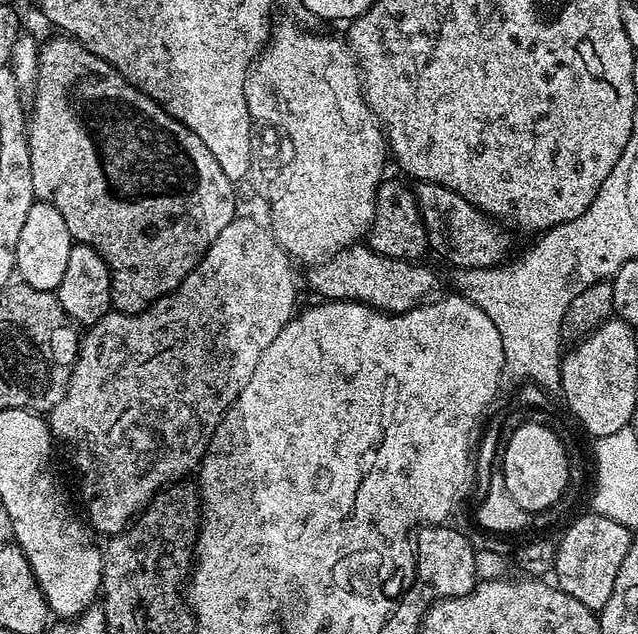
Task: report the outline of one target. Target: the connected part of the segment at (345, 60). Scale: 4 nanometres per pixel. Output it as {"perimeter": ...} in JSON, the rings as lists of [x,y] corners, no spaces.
{"perimeter":[[[285,20],[279,25],[277,22],[271,28],[270,36],[262,52],[254,58],[254,63],[251,65],[244,83],[244,95],[248,103],[248,111],[254,109],[254,113],[258,113],[258,117],[266,117],[266,121],[278,121],[279,127],[286,129],[289,137],[294,137],[294,145],[298,145],[298,149],[302,149],[302,157],[306,157],[306,169],[298,169],[298,181],[290,181],[290,193],[286,193],[286,197],[290,197],[290,201],[278,201],[278,209],[268,209],[268,214],[274,219],[275,228],[282,244],[286,245],[287,249],[294,250],[294,253],[298,253],[301,262],[317,263],[328,261],[340,251],[349,249],[351,245],[359,244],[369,234],[370,227],[374,223],[378,189],[384,180],[382,172],[386,169],[386,157],[388,161],[388,146],[385,132],[378,118],[374,116],[374,112],[368,107],[366,96],[362,94],[360,70],[353,53],[350,52],[349,44],[343,38],[341,41],[338,37],[325,37],[322,31],[311,31],[293,20]]]}

